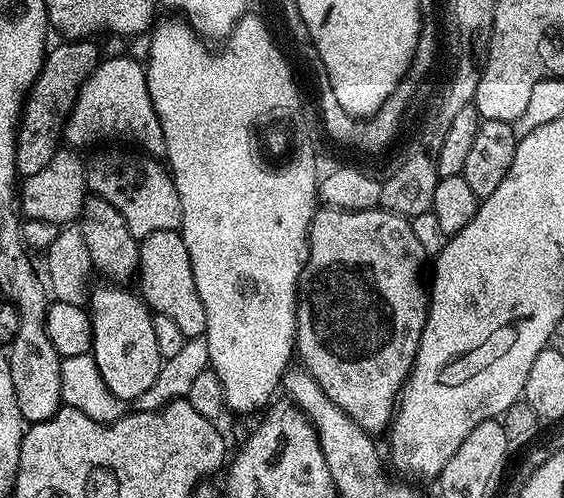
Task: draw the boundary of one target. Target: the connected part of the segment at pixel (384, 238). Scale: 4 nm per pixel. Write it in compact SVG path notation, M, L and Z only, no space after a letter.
M324 207L312 216L312 226L308 228L308 263L304 267L304 274L300 276L296 301L296 351L299 358L300 355L304 358L303 370L309 371L314 381L322 385L326 397L330 397L330 401L334 401L334 405L338 405L342 413L346 413L363 431L369 433L389 430L392 417L396 414L398 396L404 389L408 374L412 371L422 337L422 329L428 320L429 296L425 288L424 291L420 288L420 266L424 263L424 247L420 244L420 239L412 227L415 226L403 215L396 215L392 211L383 209L339 211L333 207Z

